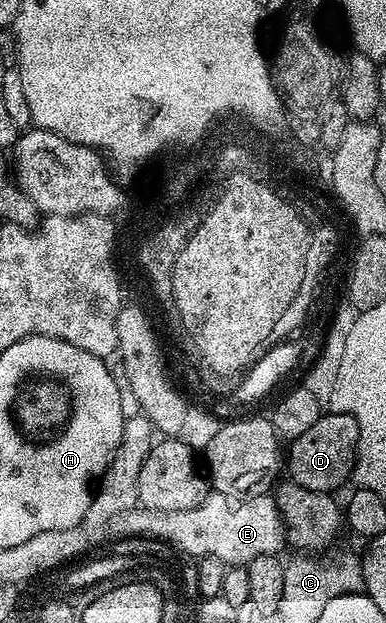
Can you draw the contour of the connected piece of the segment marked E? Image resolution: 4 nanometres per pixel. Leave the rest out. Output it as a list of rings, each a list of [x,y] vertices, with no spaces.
[[[209,493],[195,509],[178,511],[152,511],[138,505],[118,515],[108,524],[107,531],[113,535],[164,540],[190,557],[210,555],[219,557],[226,565],[248,565],[255,557],[278,554],[287,543],[276,498],[269,493],[240,501]]]

